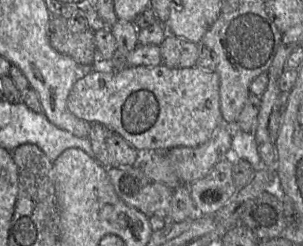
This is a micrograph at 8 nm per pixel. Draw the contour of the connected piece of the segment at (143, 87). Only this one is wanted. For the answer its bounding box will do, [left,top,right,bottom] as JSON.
[67,64,224,152]

